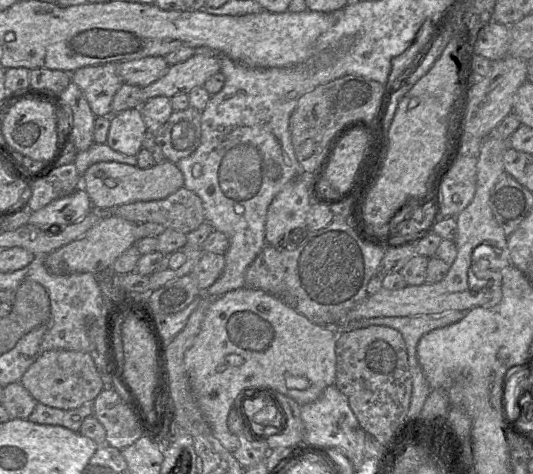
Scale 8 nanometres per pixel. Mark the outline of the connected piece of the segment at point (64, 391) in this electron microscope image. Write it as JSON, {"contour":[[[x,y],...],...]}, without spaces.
{"contour":[[[61,349],[41,354],[23,373],[17,384],[37,402],[64,410],[75,409],[87,402],[93,402],[104,389],[104,382],[89,353]]]}

